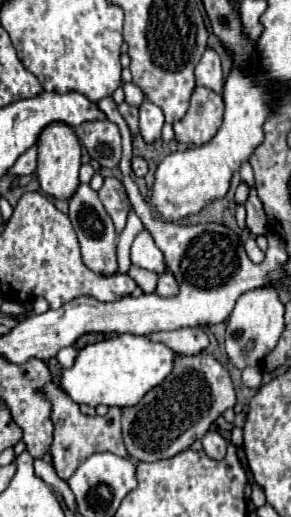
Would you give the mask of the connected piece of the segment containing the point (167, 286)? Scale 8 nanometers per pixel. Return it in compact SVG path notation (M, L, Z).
M171 272L159 276L159 282L157 282L157 290L155 290L159 296L177 296L177 280L173 278Z

